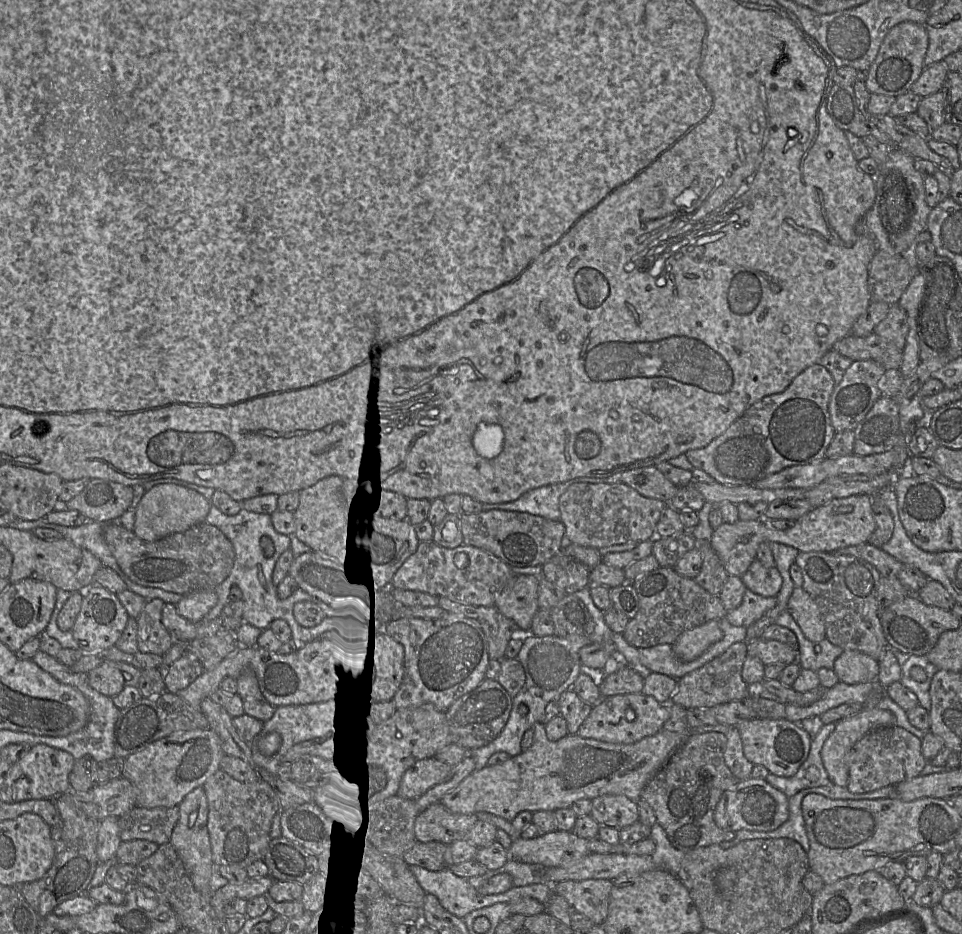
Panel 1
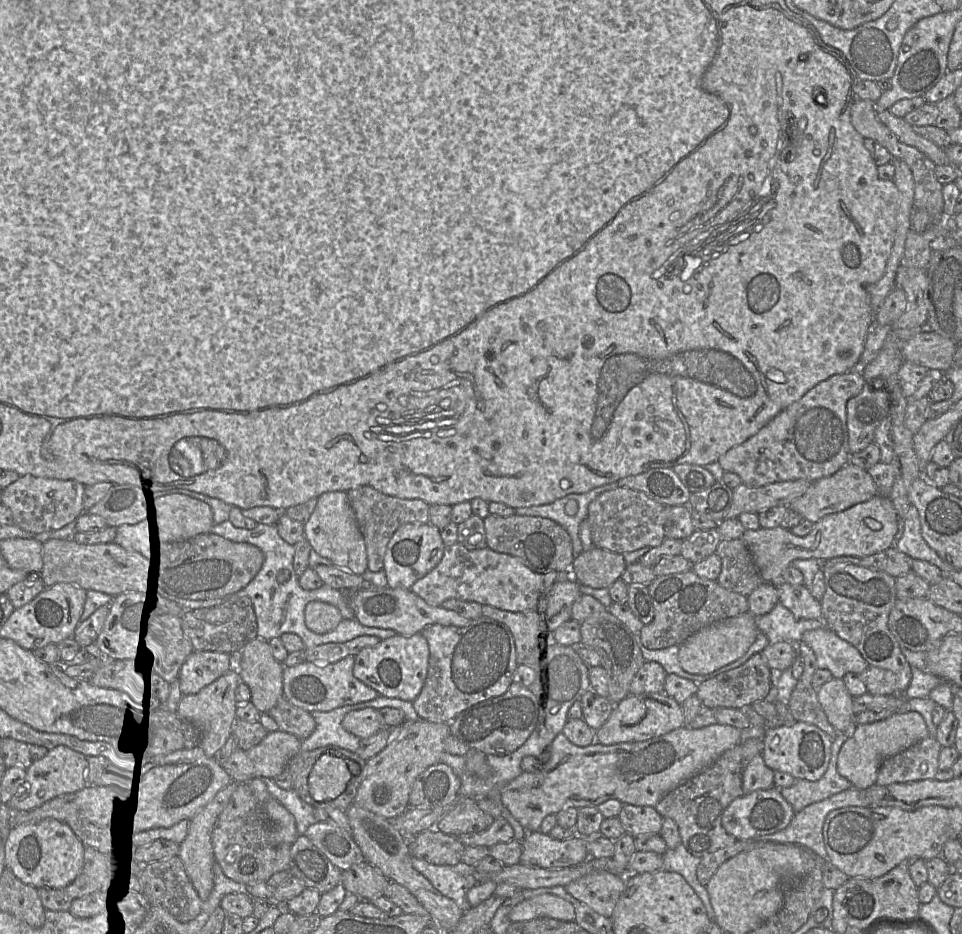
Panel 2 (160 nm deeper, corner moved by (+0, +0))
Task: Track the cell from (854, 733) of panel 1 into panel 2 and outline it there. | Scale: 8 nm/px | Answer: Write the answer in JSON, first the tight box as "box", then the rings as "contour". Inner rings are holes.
{"box":[837,711,929,789],"contour":[[[915,711],[897,712],[885,720],[855,725],[839,751],[837,771],[851,782],[852,788],[867,789],[876,784],[879,766],[885,758],[902,752],[929,735],[925,719]]]}

